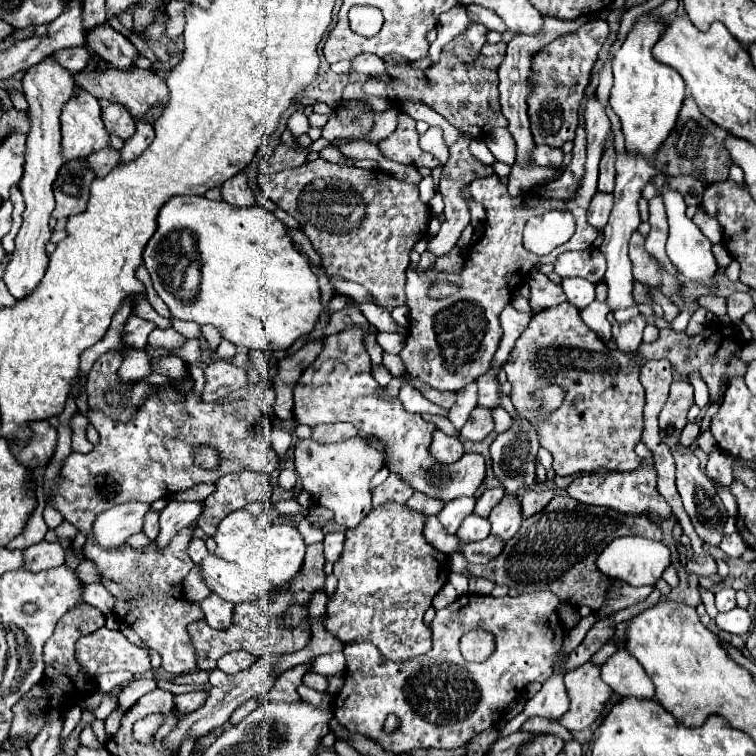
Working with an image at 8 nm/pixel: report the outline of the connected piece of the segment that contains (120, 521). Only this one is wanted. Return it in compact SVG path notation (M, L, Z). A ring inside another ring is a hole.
M129 501L125 505L117 505L109 511L103 511L93 523L93 533L101 547L119 547L133 533L143 529L143 517L149 511L149 503Z

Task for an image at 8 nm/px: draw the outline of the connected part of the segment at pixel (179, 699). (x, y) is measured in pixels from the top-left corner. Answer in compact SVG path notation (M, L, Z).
M193 691L193 693L185 693L185 695L175 695L175 703L191 703L191 711L201 707L201 703L205 703L207 699L207 691Z

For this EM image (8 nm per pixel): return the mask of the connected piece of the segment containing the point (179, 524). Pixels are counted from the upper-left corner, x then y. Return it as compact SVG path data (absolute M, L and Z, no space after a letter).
M171 499L167 507L159 513L159 523L161 523L161 533L157 537L159 547L165 547L171 537L181 531L183 527L193 525L193 521L203 513L203 503L201 501L177 501Z

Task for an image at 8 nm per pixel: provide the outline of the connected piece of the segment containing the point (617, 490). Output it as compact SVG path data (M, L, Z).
M639 467L631 473L615 473L615 471L587 473L573 479L573 483L567 487L567 495L579 503L611 507L619 513L659 513L659 519L667 519L671 515L671 507L657 493L655 481L657 473L653 467Z

